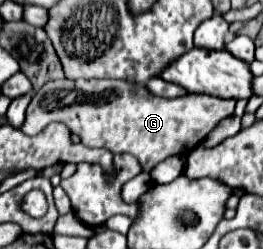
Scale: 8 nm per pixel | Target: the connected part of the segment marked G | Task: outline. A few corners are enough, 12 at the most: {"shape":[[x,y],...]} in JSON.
{"shape":[[51,80],[19,130],[63,122],[151,172],[193,150],[233,98],[169,100],[125,80]]}

